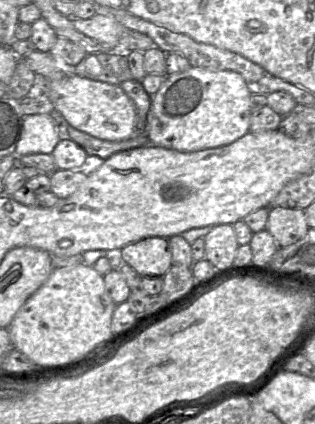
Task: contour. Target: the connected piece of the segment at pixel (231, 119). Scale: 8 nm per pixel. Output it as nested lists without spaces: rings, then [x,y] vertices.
[[[191,67],[184,72],[167,75],[151,98],[146,124],[149,143],[181,152],[229,145],[250,131],[251,94],[243,76],[236,71]]]

